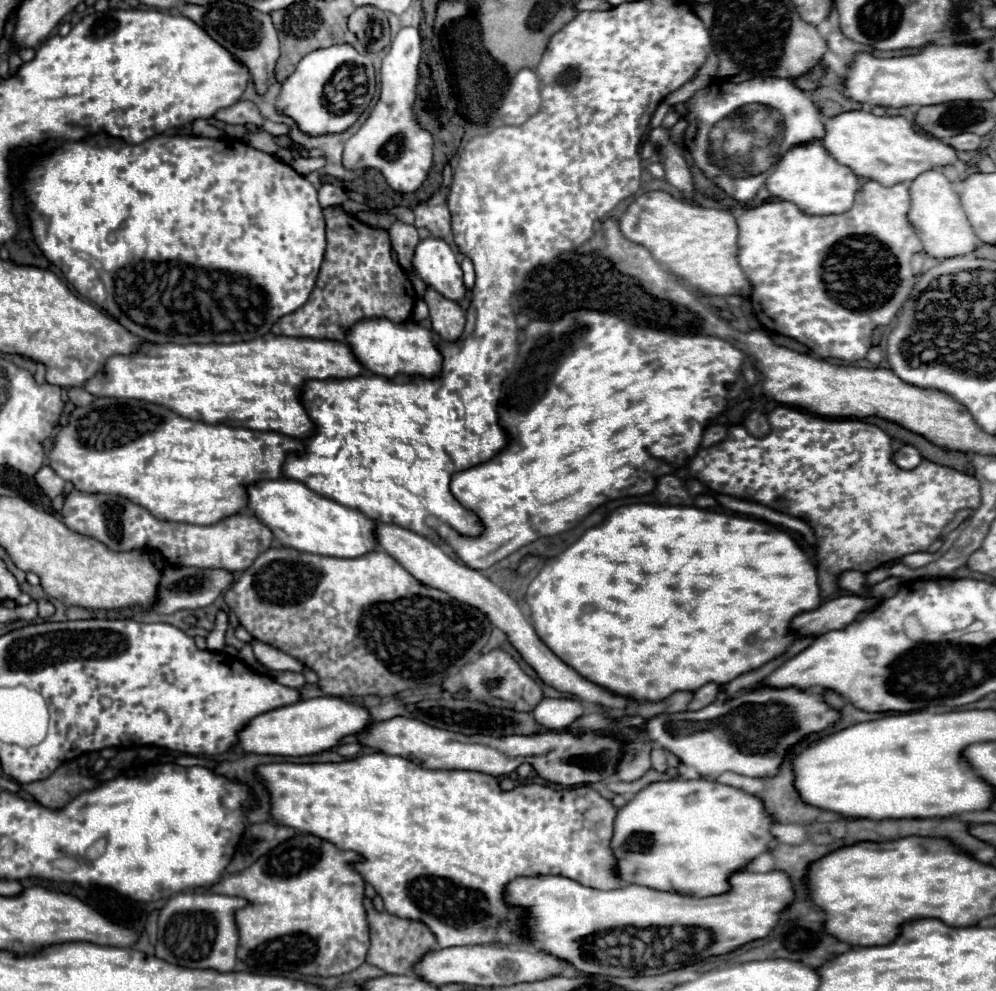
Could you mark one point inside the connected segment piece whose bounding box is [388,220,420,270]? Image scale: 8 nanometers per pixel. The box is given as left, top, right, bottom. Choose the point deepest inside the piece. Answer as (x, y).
(404, 237)

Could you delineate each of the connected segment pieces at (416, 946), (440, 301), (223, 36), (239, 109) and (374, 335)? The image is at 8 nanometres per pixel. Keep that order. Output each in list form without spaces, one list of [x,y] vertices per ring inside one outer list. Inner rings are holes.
[[[364,898],[364,908],[366,908],[368,928],[370,928],[370,950],[366,956],[368,964],[378,966],[388,974],[410,974],[412,964],[416,964],[416,960],[424,956],[424,952],[430,952],[436,946],[436,936],[422,920],[408,920],[388,912],[378,912],[370,898]]]
[[[428,288],[424,302],[428,304],[430,310],[430,320],[432,320],[432,330],[440,334],[442,340],[454,342],[462,336],[464,330],[464,312],[458,306],[458,302],[452,302],[444,296],[440,296],[436,290]]]
[[[216,2],[208,6],[198,4],[182,4],[180,12],[200,24],[216,42],[220,42],[224,48],[228,48],[236,60],[240,60],[244,66],[248,66],[254,86],[258,92],[264,92],[268,86],[268,80],[272,78],[276,60],[280,56],[280,40],[276,36],[276,28],[272,24],[270,14],[264,14],[260,10],[254,10],[240,2]]]
[[[238,100],[236,104],[218,110],[214,114],[214,118],[220,120],[220,122],[226,122],[226,124],[248,124],[248,122],[252,122],[252,124],[260,126],[264,122],[264,118],[262,118],[260,110],[256,108],[256,104],[246,102],[246,100]]]
[[[362,318],[346,330],[346,342],[354,358],[372,374],[392,378],[396,374],[436,376],[440,372],[440,352],[434,348],[430,330],[414,322],[390,322],[388,318]]]

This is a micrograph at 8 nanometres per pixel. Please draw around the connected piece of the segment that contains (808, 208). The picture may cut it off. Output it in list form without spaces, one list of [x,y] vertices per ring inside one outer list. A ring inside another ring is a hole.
[[[808,142],[790,148],[780,158],[776,170],[766,178],[766,188],[772,196],[794,202],[804,214],[842,214],[854,202],[858,178],[850,168],[844,168],[842,164],[832,160],[820,144]]]

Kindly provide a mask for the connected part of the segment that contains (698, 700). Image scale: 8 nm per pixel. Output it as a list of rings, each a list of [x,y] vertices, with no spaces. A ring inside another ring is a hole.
[[[706,684],[704,688],[696,690],[694,692],[694,700],[690,702],[688,710],[702,710],[702,708],[710,706],[712,702],[716,702],[718,690],[720,690],[720,684]]]

